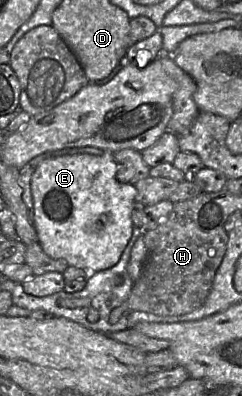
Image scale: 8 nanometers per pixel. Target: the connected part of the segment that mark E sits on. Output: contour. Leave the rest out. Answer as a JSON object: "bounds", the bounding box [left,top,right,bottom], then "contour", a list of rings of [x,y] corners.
{"bounds":[31,153,137,279],"contour":[[[111,153],[103,156],[63,155],[43,160],[32,175],[31,190],[38,241],[51,258],[65,260],[69,266],[91,269],[85,279],[115,266],[132,237],[134,224],[131,214],[137,191],[134,184],[117,180],[119,165]]]}

